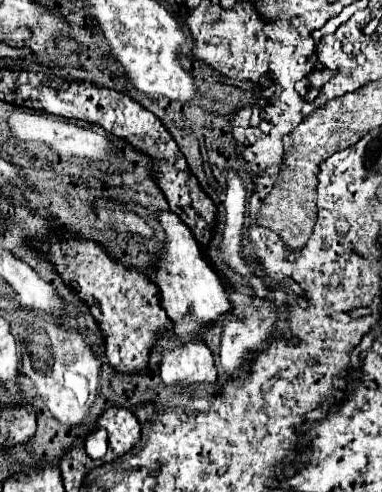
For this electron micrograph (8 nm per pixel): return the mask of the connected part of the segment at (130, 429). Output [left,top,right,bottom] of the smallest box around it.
[98,408,142,462]

